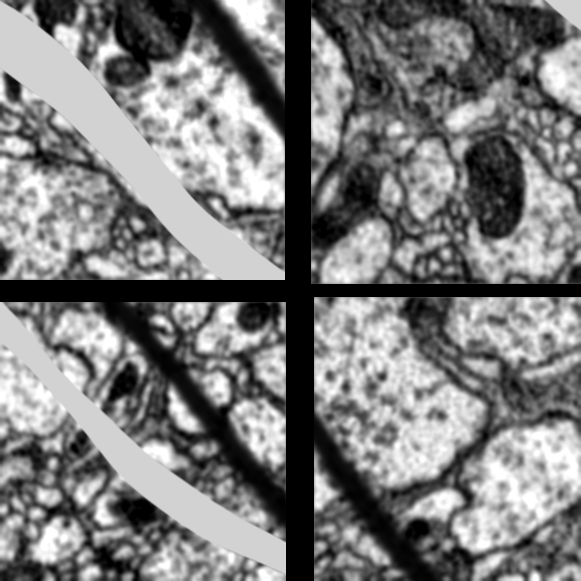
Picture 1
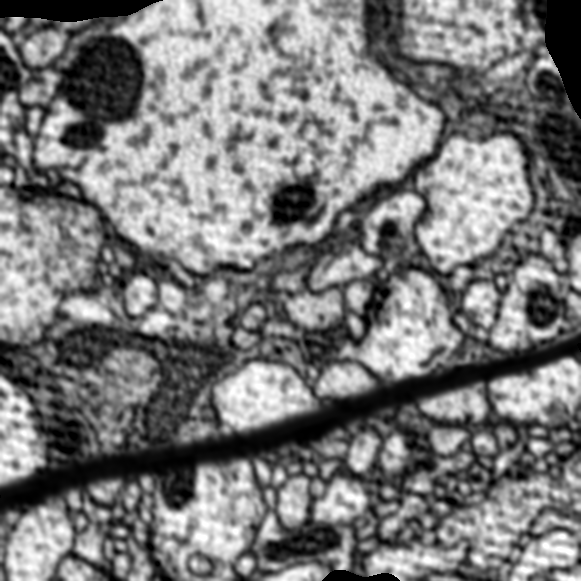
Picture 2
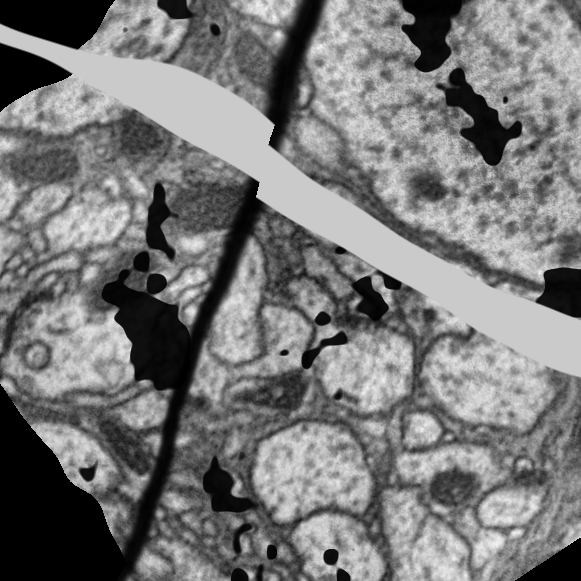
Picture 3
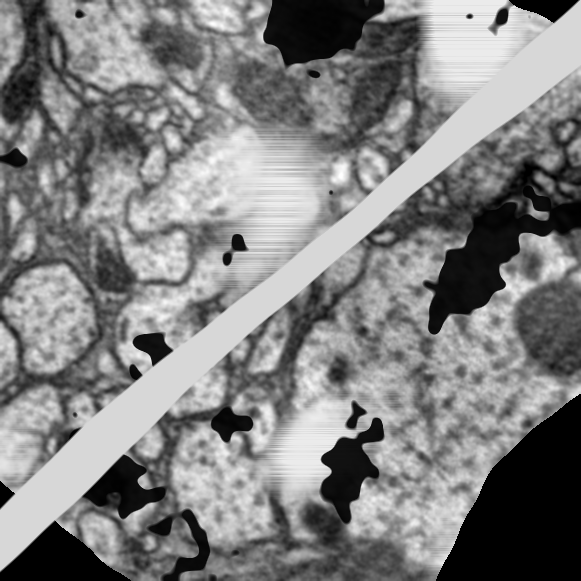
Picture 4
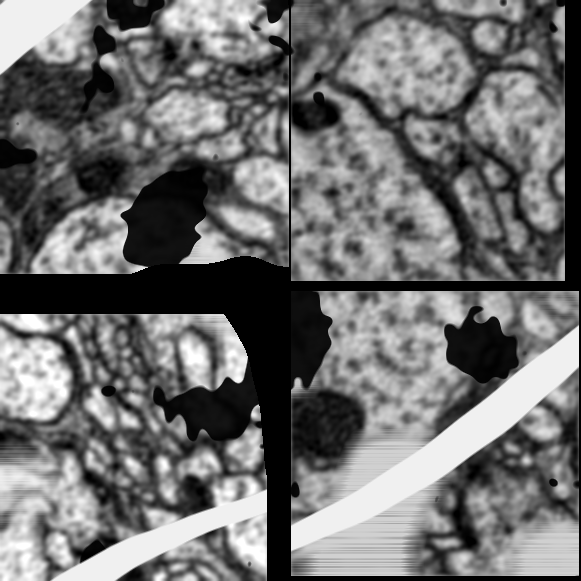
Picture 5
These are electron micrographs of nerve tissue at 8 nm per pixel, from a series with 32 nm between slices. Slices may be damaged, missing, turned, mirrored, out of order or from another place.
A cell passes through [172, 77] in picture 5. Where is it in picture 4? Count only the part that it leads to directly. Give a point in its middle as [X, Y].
[186, 22]

